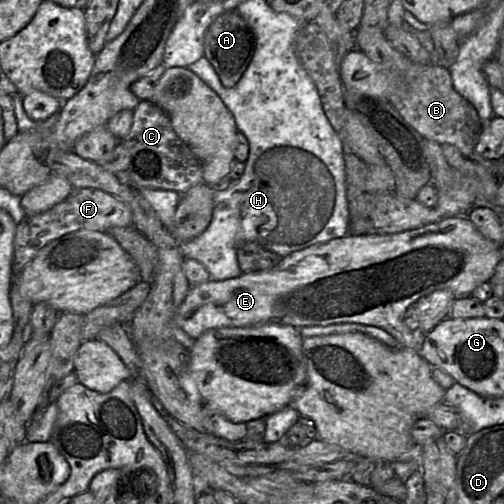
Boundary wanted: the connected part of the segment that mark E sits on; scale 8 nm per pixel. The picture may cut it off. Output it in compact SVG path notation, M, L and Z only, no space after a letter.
M456 216L438 220L411 230L386 235L346 235L328 243L311 246L290 254L274 268L243 272L236 278L192 286L181 304L177 325L192 339L216 328L254 327L268 323L295 328L357 323L380 327L391 334L401 347L420 354L422 338L404 323L405 312L421 297L447 289L455 298L470 296L483 282L488 282L501 259L499 245L486 239L467 218Z

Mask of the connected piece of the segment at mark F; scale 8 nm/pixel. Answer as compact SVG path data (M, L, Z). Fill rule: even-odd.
M73 188L65 200L51 209L27 216L18 224L14 237L12 280L50 242L79 230L107 232L114 227L133 226L130 208L113 195L92 188Z

